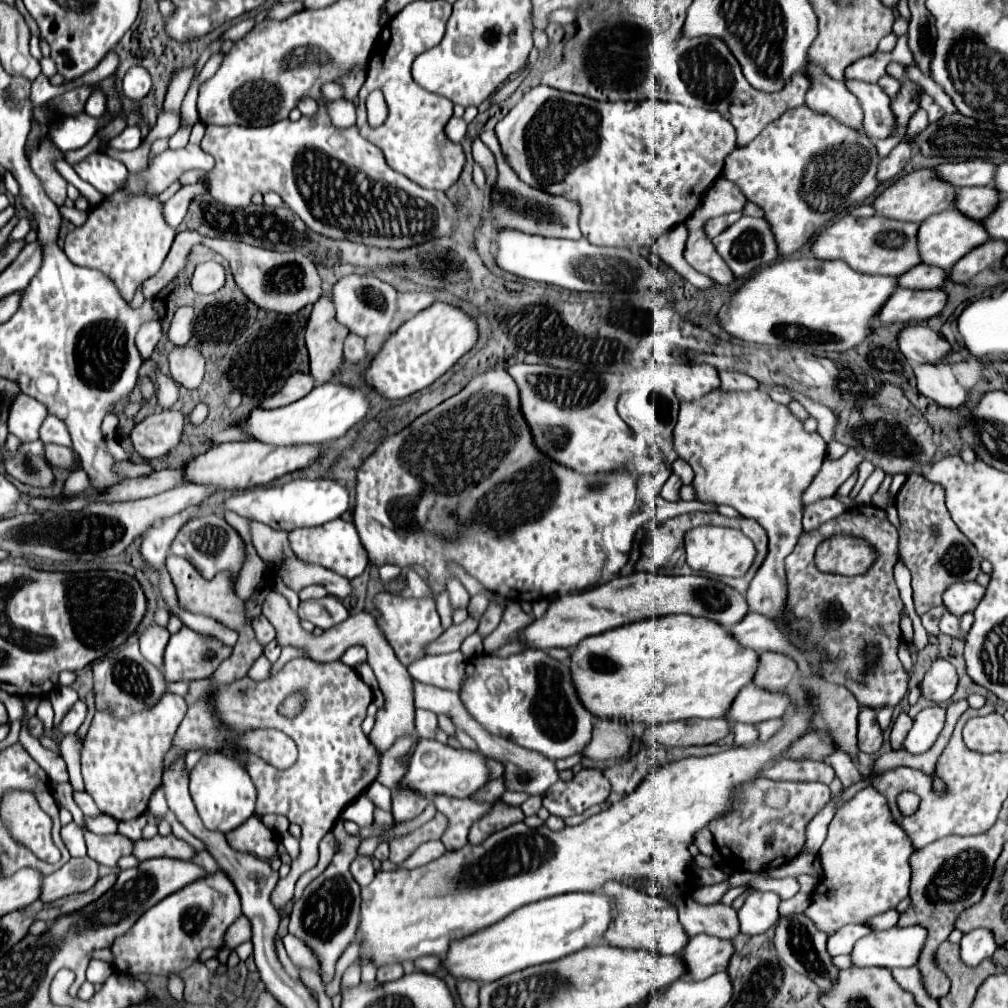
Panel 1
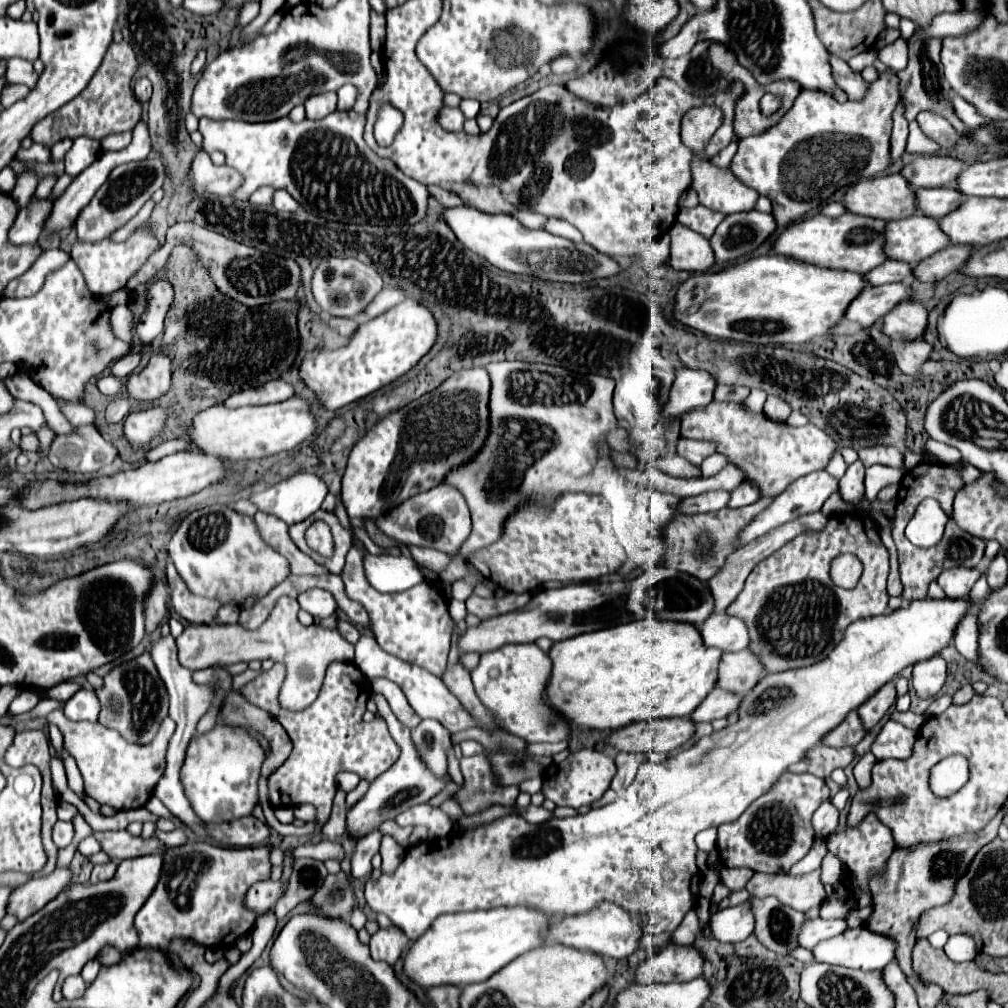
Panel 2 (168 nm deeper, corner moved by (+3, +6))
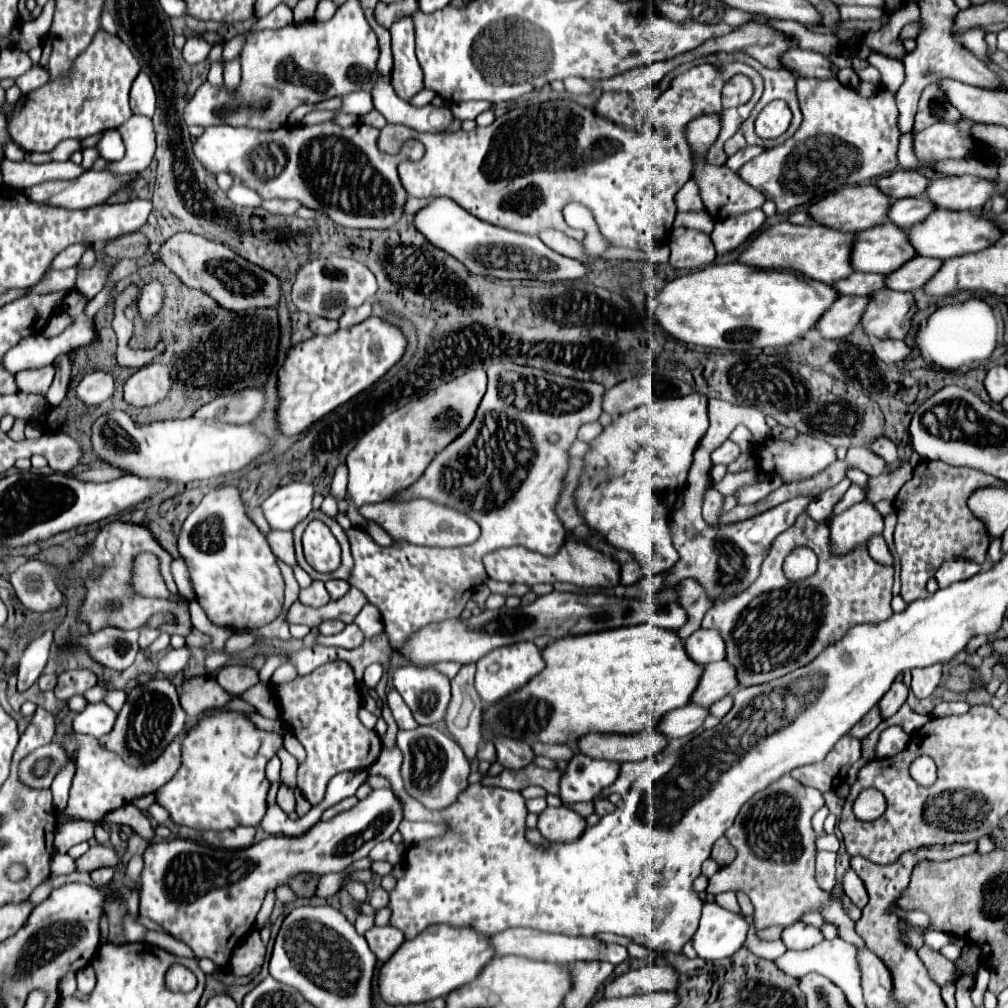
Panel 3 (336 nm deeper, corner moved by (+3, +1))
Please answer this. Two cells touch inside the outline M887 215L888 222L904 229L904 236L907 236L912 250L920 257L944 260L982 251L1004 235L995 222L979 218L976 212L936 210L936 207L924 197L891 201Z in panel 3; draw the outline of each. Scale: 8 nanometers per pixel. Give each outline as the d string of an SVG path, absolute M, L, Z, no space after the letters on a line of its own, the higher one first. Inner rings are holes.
M924 197L896 199L890 202L888 222L894 223L899 229L907 230L912 224L920 223L920 220L924 220L935 210L936 207Z
M935 210L927 218L920 220L920 223L912 224L904 230L904 236L907 236L916 256L940 260L982 251L1003 235L995 222L987 222L976 216L976 212L973 211Z

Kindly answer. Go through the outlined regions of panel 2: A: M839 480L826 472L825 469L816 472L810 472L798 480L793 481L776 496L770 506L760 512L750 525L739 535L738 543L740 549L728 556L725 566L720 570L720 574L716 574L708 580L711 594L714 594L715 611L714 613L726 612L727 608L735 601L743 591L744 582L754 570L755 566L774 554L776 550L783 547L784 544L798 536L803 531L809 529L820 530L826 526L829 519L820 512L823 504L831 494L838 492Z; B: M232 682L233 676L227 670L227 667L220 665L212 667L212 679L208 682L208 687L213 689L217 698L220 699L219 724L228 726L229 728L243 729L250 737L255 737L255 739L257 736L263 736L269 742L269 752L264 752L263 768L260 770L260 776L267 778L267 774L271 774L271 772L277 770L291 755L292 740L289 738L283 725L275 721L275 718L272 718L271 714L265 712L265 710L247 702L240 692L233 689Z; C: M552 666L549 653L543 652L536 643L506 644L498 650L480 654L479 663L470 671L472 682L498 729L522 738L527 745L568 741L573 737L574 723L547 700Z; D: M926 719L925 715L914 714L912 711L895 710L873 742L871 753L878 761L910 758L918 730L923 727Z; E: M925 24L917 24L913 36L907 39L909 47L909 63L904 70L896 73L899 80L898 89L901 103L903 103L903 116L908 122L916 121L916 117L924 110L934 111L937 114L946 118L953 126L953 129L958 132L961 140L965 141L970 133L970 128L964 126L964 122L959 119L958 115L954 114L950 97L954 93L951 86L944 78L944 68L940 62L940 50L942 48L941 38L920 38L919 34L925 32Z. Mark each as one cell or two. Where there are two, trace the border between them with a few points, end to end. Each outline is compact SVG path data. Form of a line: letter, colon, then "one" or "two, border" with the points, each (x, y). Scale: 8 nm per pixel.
A: two, border (819, 511), (794, 517), (790, 521), (778, 525), (740, 547)
B: one
C: one
D: two, border (890, 719), (899, 721), (917, 731)
E: one

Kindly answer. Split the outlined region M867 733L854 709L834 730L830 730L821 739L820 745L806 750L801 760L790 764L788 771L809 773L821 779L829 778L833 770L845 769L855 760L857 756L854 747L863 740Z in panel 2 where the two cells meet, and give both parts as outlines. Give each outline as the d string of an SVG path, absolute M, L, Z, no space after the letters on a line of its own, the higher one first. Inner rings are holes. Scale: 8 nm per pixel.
M854 709L850 714L847 714L846 718L834 730L830 730L821 739L820 745L831 748L855 747L856 744L863 740L867 733L863 728L859 715L857 715L856 709Z
M817 745L806 750L806 754L797 763L790 764L788 771L809 773L817 776L817 778L826 779L836 768L845 769L856 757L854 747L831 748Z

